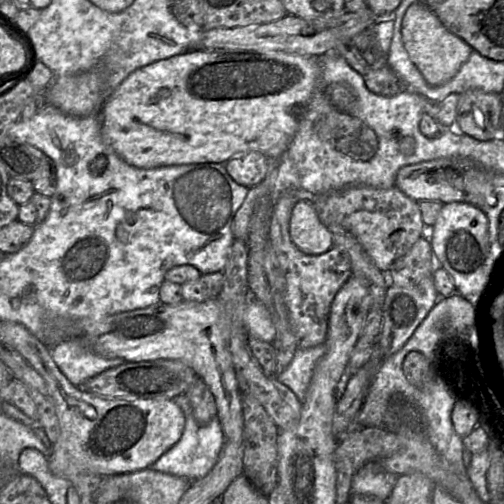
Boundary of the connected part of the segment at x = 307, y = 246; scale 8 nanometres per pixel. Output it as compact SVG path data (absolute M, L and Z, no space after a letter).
M302 198L295 204L289 231L292 242L306 254L322 254L334 246L331 231L319 219L313 203L308 198Z

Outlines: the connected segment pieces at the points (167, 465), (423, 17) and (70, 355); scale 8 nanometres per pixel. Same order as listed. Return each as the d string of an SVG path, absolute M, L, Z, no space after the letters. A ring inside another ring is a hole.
M181 394L174 402L181 408L185 416L185 427L179 441L164 453L150 468L183 477L192 483L205 477L215 466L225 443L225 436L218 416L206 425L199 425L194 419L192 407L188 397Z
M418 1L408 7L402 20L401 33L411 61L432 85L441 85L450 80L473 51L464 40L451 33L430 8Z
M65 341L51 348L51 356L64 376L77 387L88 379L125 363L122 358L107 358L93 352L80 341Z

